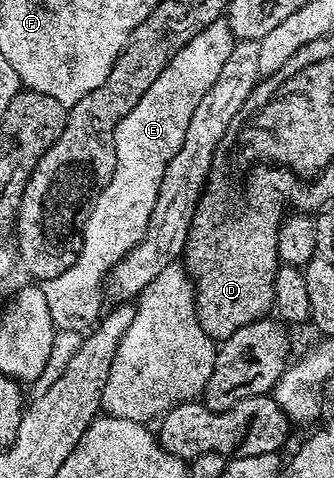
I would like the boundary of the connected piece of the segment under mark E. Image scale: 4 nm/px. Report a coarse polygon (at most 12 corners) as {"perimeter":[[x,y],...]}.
{"perimeter":[[207,24],[123,116],[83,248],[40,283],[58,331],[102,317],[107,276],[143,240],[167,164],[227,64]]}

